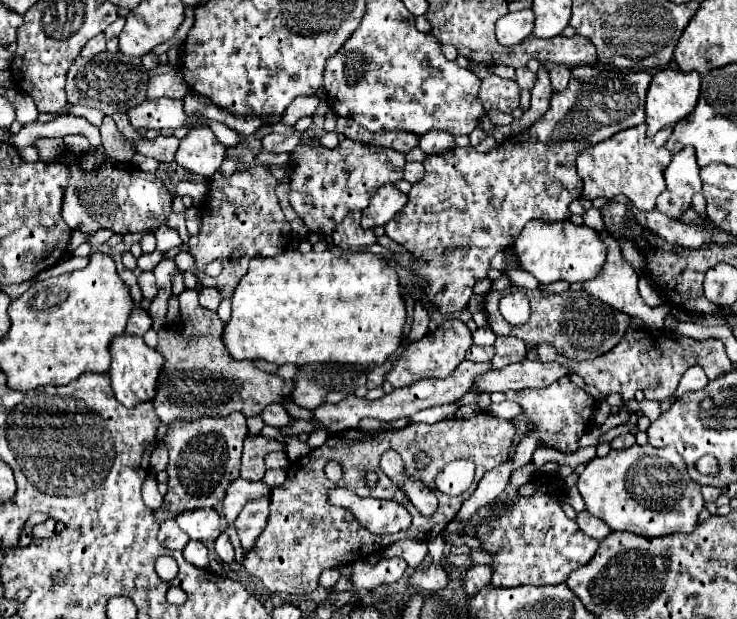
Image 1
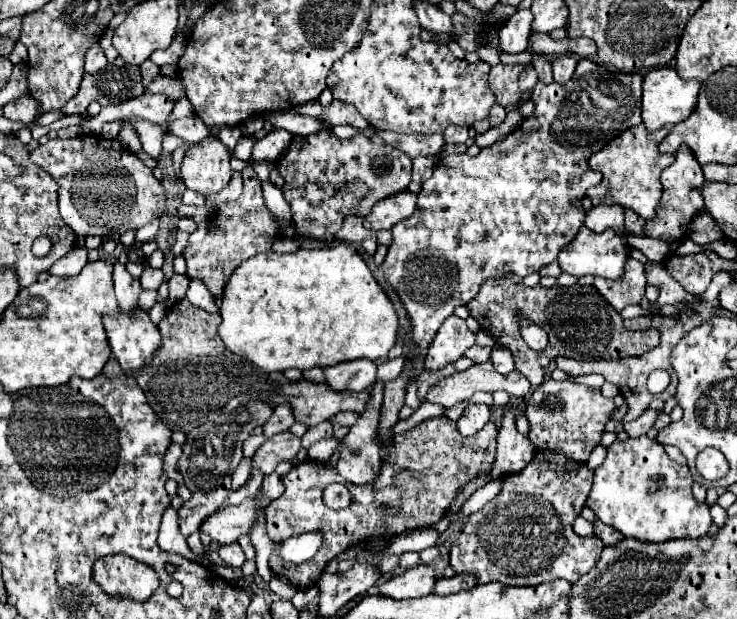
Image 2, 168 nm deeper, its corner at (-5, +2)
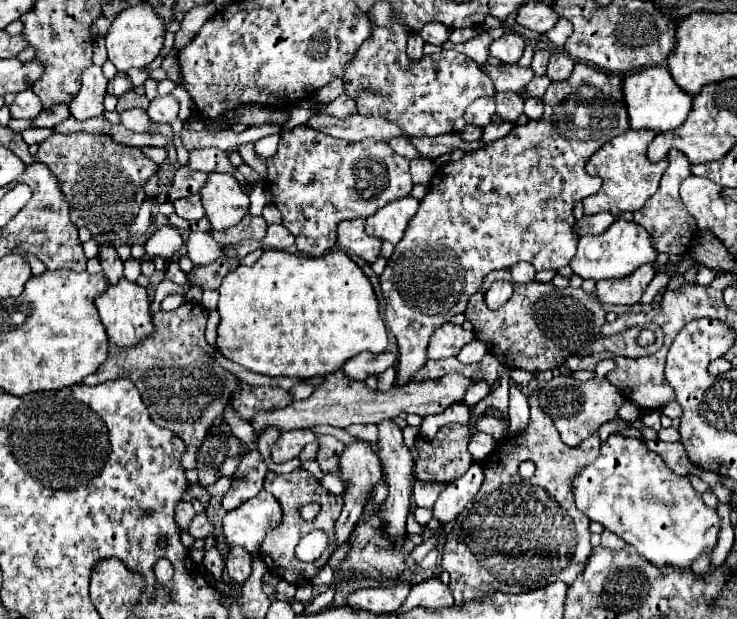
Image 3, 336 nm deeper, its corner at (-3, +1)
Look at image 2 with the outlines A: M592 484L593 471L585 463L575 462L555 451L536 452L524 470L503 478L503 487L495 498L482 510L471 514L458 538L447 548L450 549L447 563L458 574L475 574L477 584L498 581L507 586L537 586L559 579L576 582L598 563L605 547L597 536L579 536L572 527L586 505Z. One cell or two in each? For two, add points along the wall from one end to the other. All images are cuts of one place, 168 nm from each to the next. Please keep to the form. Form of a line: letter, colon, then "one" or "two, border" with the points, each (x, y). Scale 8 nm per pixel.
A: one

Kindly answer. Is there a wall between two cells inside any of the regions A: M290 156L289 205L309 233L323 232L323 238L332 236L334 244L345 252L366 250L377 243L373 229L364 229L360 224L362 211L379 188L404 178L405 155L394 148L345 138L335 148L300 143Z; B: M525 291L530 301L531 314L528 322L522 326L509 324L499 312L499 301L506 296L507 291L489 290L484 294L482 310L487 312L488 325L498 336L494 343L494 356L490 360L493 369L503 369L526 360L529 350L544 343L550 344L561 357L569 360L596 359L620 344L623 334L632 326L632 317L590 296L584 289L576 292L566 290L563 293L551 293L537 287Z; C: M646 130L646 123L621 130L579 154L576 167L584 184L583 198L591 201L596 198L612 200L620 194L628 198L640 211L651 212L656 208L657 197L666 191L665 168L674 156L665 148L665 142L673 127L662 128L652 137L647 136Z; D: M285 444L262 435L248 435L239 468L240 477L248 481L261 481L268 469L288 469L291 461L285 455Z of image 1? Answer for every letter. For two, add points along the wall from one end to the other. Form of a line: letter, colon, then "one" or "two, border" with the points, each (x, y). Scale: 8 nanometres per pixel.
A: two, border (361, 211), (349, 211), (334, 228), (331, 235)
B: two, border (498, 337), (501, 335), (518, 337), (528, 350)
C: one
D: two, border (283, 452), (271, 451), (263, 458), (267, 469)

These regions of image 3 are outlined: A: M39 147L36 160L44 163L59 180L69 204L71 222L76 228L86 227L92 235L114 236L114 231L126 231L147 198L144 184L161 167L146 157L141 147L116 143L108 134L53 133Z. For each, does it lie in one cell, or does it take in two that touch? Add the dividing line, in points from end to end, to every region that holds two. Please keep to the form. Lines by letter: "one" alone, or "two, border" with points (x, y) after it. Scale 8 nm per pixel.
A: one

